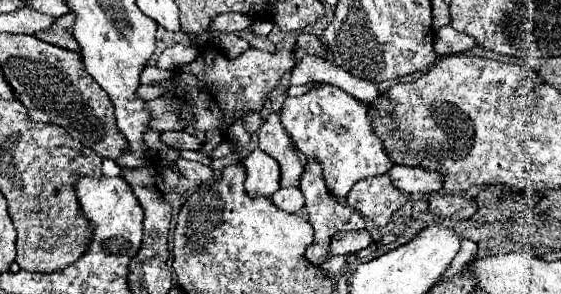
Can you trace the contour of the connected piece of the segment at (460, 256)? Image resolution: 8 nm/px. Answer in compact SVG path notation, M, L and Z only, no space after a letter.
M463 240L463 242L461 242L461 248L459 248L459 252L455 254L455 258L453 258L453 262L451 262L451 268L449 268L447 272L459 274L459 272L463 270L463 266L467 266L467 262L475 256L475 252L477 252L477 244L471 242L471 240Z

